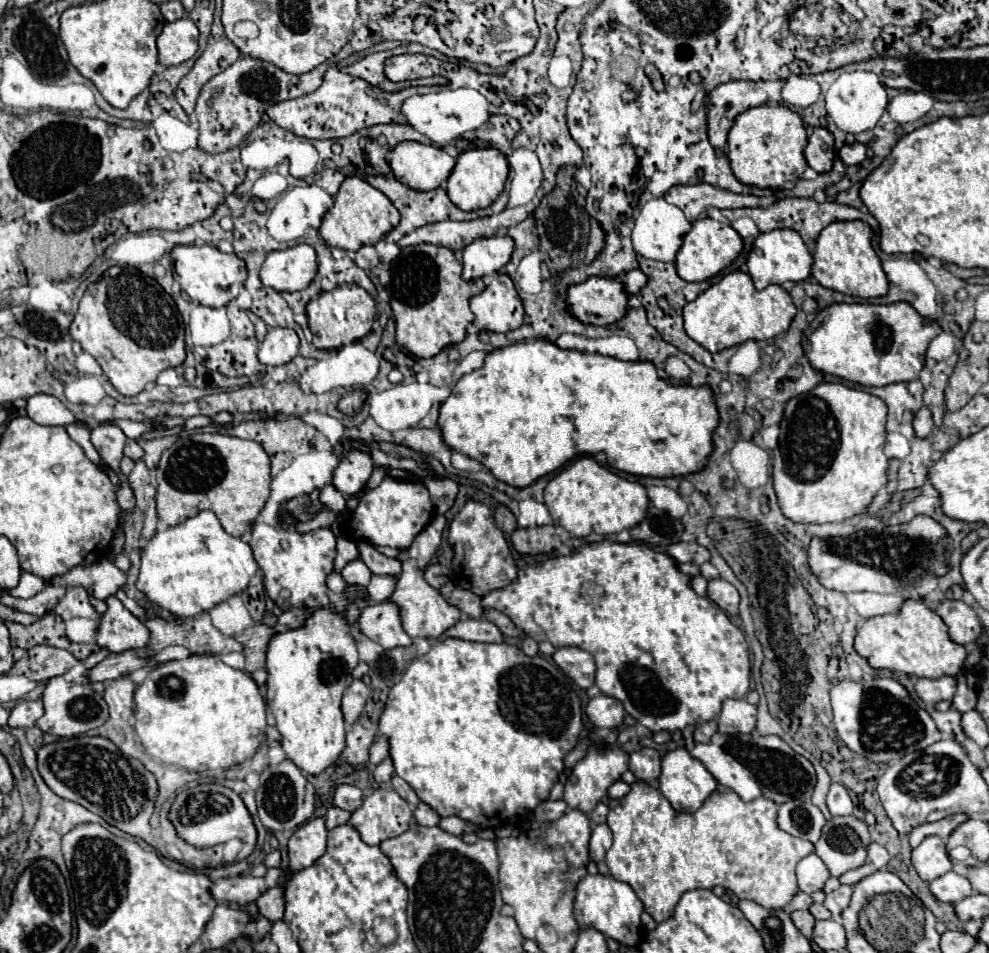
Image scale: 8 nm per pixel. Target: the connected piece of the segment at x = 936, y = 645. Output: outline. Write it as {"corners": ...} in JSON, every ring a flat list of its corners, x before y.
{"corners":[[907,598,899,612,883,614,863,620,857,628,853,648,863,656,871,668,885,668,893,672,913,674,919,678,941,678,941,676,959,676,965,668,967,648,963,644,955,644,949,638,947,624,943,618,925,606,921,598]]}

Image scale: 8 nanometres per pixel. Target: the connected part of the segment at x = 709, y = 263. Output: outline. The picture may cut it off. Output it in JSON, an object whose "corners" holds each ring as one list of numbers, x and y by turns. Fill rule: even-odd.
{"corners":[[699,218,693,222,691,230,687,232,687,236,683,238,683,244,677,252,677,274,687,280,687,282,701,282,707,280,715,274,719,274,723,268,727,268,737,254,743,250,743,240,741,236,731,228,731,224,723,224,719,220,713,218]]}

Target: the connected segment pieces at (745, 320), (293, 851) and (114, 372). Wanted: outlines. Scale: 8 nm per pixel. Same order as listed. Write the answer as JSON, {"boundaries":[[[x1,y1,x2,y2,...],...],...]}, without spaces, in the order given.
{"boundaries":[[[729,272,717,284,709,286,703,294,699,294,693,302,683,308,685,318,685,332,699,342,709,352,719,352,741,344,745,340,769,340,783,334,793,316,795,304,791,296,779,286,771,284,763,290,753,286,753,280,745,272]],[[311,818,289,840,289,872,301,872,303,864,313,864,325,854,327,828,323,818]],[[123,268,115,276,107,272,99,282,89,284,69,334,99,362,123,396,137,396,149,382,155,382,161,370,185,360,185,328,173,298,137,268]]]}

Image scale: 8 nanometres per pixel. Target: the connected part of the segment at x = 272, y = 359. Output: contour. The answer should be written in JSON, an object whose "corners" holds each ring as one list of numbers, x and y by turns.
{"corners":[[271,328,259,346,259,360,267,366,283,366,299,354,299,336,291,328]]}

